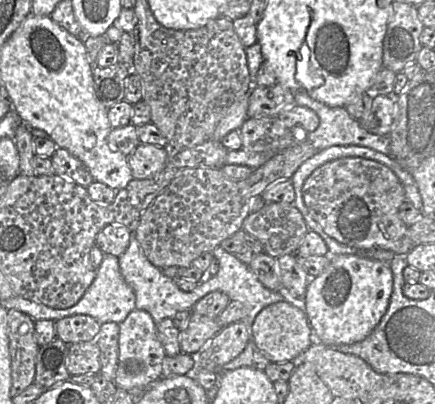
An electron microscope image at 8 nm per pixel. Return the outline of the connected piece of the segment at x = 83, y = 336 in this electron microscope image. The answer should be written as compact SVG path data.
M72 315L55 322L56 337L70 345L95 341L101 324L89 315Z

